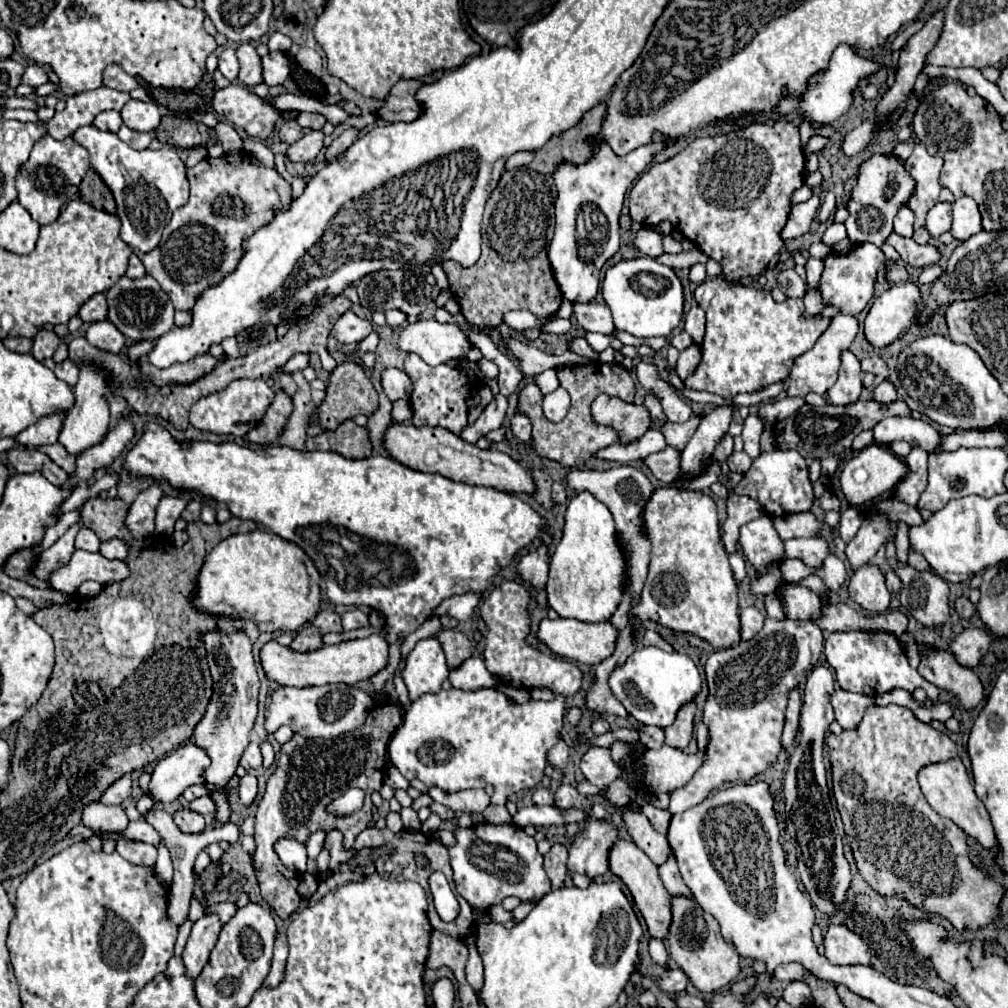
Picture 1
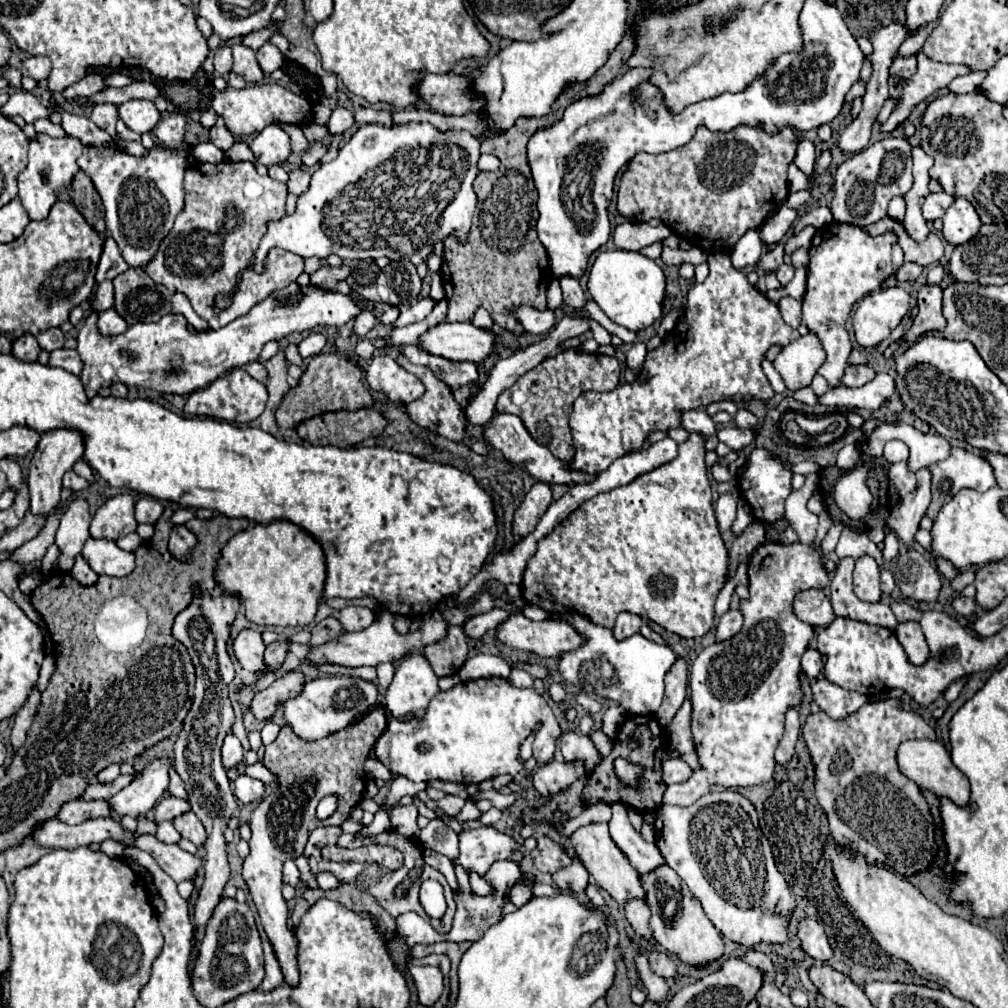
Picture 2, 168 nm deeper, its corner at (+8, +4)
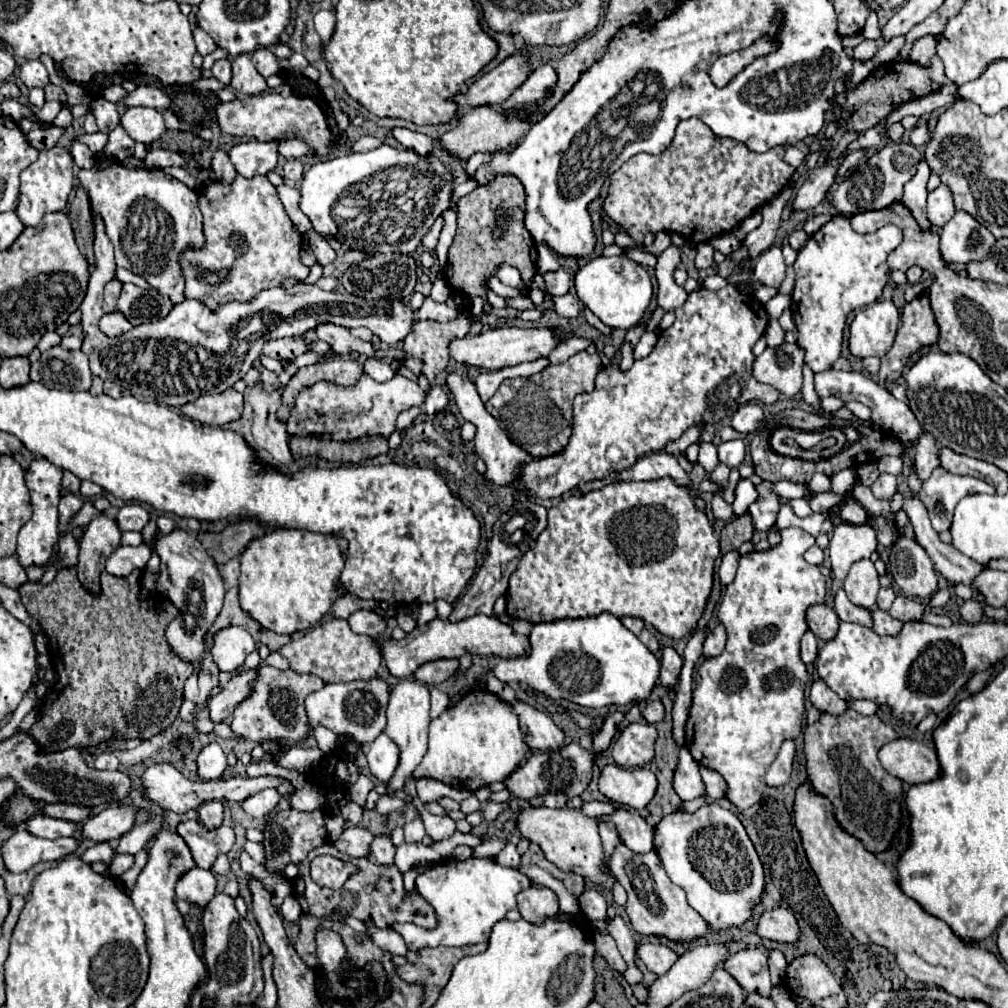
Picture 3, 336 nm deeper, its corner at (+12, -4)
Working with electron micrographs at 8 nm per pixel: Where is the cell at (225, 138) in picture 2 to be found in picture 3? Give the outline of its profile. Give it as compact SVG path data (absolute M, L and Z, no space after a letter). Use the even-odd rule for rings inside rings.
M218 150L212 158L212 170L216 174L216 178L222 182L222 184L230 184L234 178L236 178L236 170L232 166L232 162L228 160L228 154Z

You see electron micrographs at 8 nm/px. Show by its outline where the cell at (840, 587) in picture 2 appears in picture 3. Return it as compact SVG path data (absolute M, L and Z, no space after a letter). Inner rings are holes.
M838 590L836 598L834 598L834 610L836 610L836 614L842 622L854 622L854 624L862 624L862 626L872 628L870 612L866 608L860 608L860 606L852 604L848 600L848 596L844 594L844 590Z

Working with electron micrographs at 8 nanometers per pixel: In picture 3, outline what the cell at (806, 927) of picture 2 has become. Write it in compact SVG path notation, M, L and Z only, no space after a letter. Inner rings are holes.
M776 908L772 912L762 912L756 922L756 934L776 942L796 942L800 928L796 918L786 908Z

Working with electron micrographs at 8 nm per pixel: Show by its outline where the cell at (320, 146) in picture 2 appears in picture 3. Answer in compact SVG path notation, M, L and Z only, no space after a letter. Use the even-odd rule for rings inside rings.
M288 160L284 164L284 178L286 180L292 180L292 182L300 182L302 180L302 174L304 174L304 166L300 160Z

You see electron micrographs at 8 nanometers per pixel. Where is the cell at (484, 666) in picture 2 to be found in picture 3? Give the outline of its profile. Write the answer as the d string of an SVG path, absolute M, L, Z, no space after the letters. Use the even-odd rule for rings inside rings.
M602 612L592 618L566 618L556 622L540 622L532 626L530 632L530 652L522 658L506 658L494 668L494 676L502 682L518 680L532 690L548 696L550 700L570 700L580 706L588 708L602 708L602 706L624 706L628 702L642 702L650 696L656 678L660 674L658 658L634 636L624 628L620 618L612 616L610 612Z

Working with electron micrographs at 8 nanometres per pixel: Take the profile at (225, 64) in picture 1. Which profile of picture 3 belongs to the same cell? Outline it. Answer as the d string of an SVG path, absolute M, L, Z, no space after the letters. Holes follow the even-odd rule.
M218 60L214 66L212 66L212 74L216 80L220 80L222 84L230 84L230 78L232 78L232 68L230 68L230 60Z

